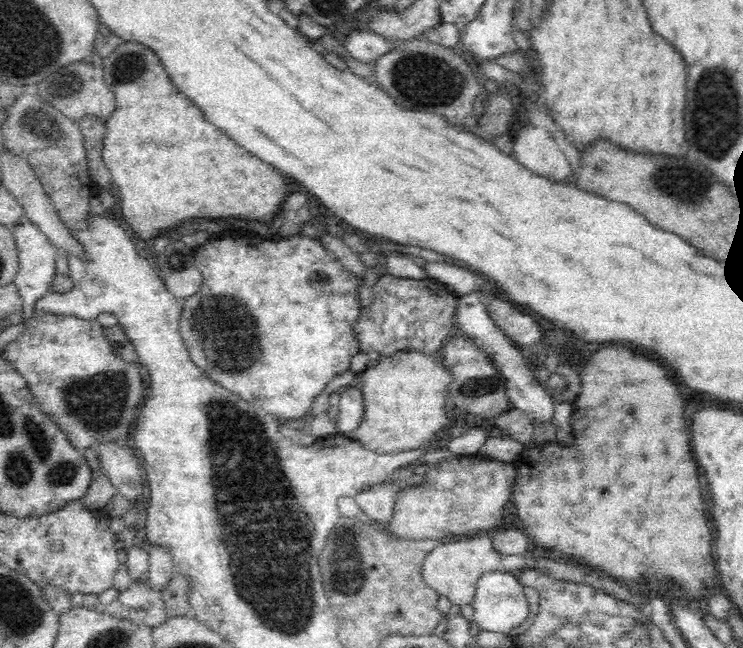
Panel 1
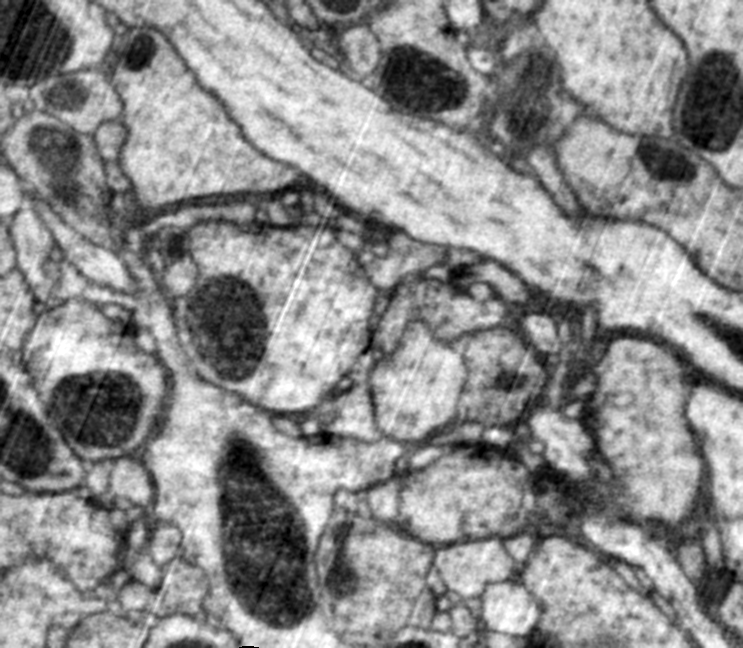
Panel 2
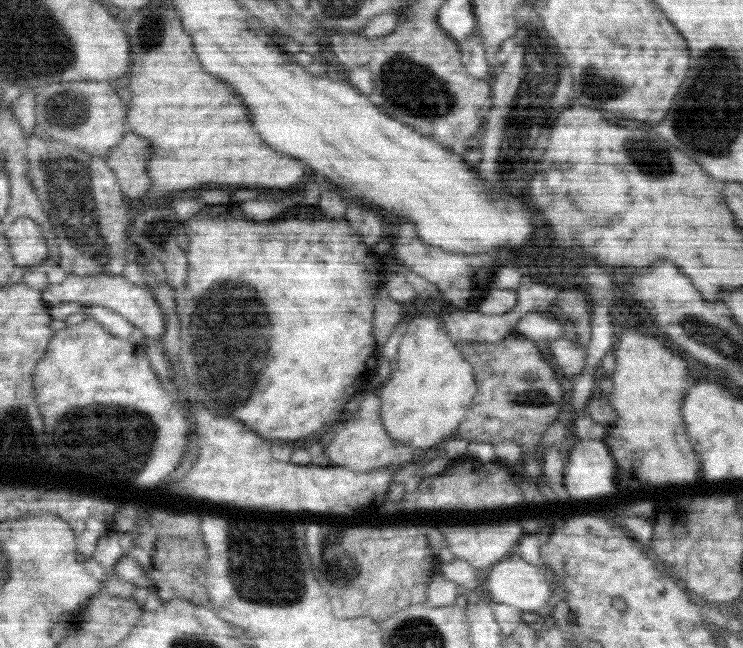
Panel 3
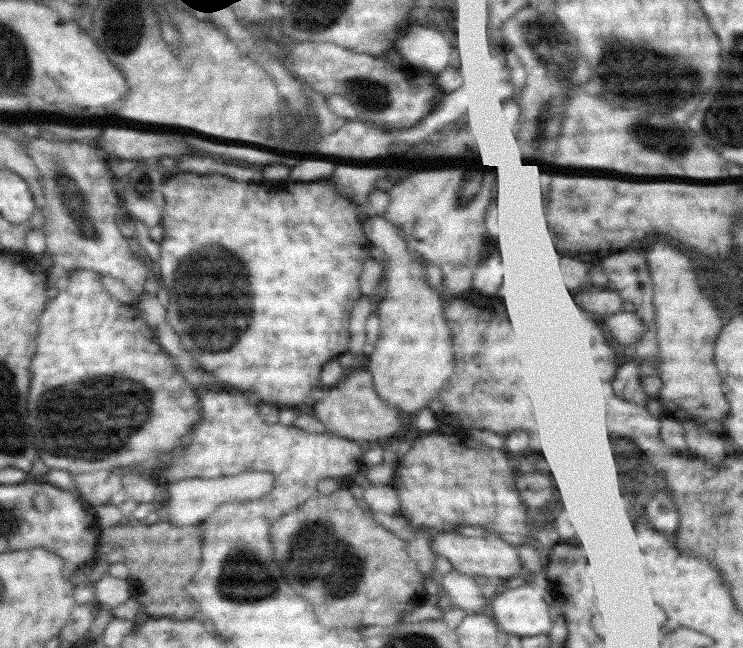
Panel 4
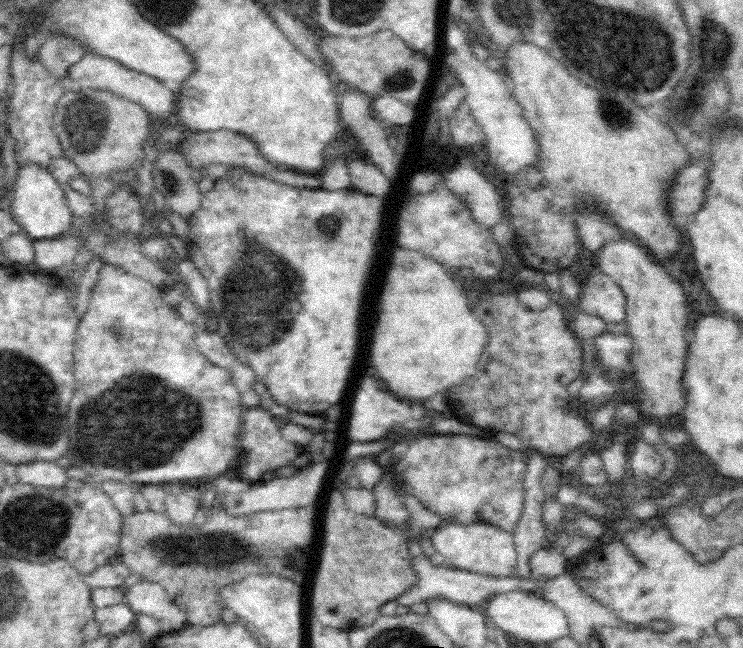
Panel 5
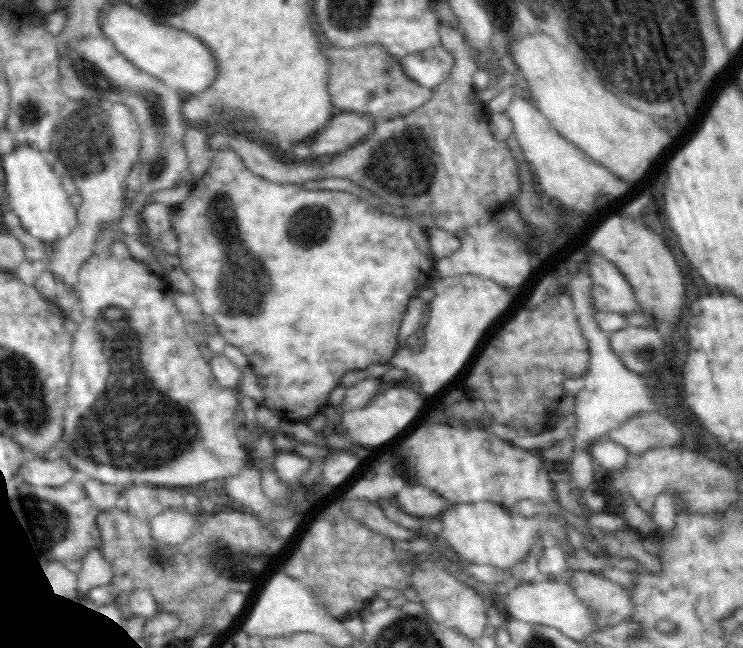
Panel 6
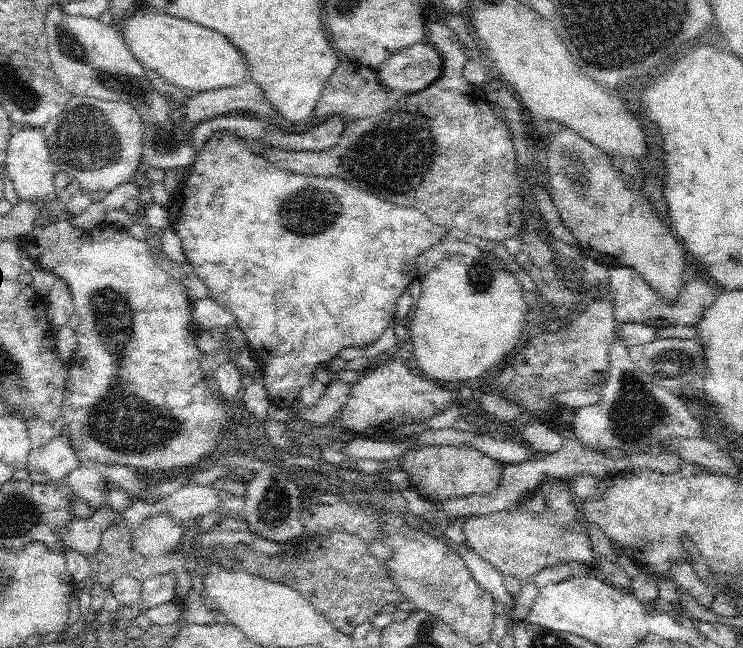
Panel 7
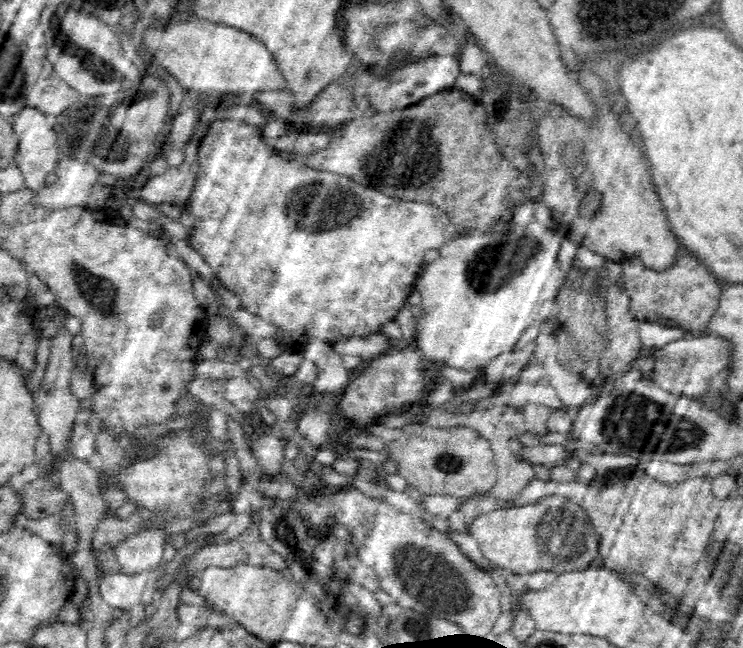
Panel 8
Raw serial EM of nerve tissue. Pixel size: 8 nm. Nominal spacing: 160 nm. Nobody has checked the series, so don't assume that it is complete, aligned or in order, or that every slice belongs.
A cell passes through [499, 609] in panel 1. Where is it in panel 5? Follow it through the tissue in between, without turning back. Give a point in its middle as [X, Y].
[529, 618]

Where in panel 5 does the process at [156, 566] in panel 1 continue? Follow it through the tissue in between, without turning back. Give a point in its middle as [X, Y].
[300, 490]

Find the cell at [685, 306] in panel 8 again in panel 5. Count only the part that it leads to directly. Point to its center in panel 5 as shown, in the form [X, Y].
[600, 296]

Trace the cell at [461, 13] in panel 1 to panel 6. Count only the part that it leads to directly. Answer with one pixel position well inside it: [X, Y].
[431, 67]

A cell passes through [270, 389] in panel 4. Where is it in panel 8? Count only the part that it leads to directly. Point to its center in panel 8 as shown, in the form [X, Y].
[321, 257]

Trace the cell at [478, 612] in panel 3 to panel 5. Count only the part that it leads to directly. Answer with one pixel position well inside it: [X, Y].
[468, 628]

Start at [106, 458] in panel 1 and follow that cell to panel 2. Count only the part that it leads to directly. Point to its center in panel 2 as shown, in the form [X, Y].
[129, 479]

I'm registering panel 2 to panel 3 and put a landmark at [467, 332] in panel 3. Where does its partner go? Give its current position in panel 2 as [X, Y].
[467, 316]

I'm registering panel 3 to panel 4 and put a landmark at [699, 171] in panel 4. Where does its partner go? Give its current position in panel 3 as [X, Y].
[673, 173]

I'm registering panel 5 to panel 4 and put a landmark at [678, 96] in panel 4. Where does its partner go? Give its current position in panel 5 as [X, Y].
[642, 84]

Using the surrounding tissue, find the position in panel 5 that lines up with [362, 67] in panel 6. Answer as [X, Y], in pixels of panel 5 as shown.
[375, 65]

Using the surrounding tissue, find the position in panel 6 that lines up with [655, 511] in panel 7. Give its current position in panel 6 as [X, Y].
[649, 505]

